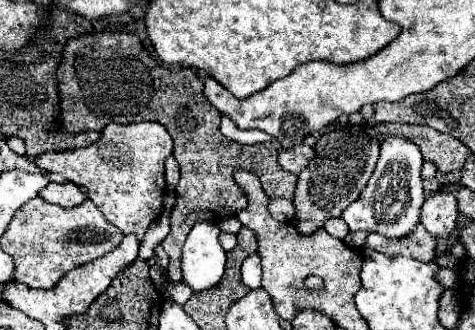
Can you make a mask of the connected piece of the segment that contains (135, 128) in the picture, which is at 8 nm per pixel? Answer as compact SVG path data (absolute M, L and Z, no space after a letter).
M157 122L141 124L107 124L101 130L101 138L87 148L45 152L33 162L37 168L57 172L69 182L87 188L89 200L93 200L103 216L115 224L123 236L137 234L139 244L149 224L161 214L163 208L163 170L165 160L173 154L173 142L169 132Z

